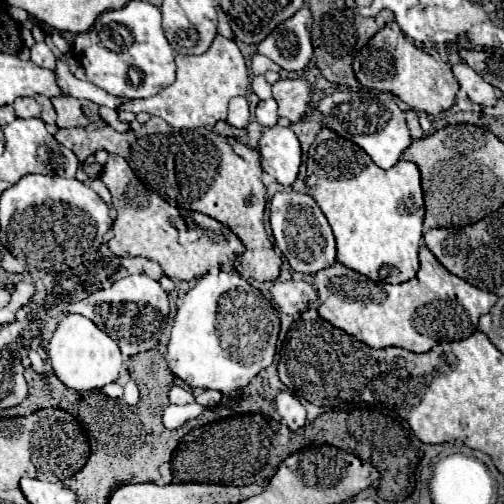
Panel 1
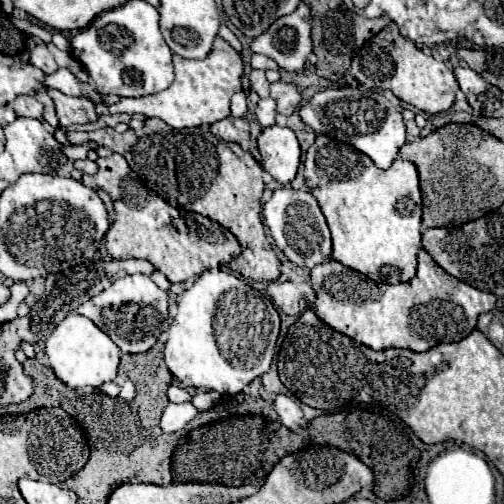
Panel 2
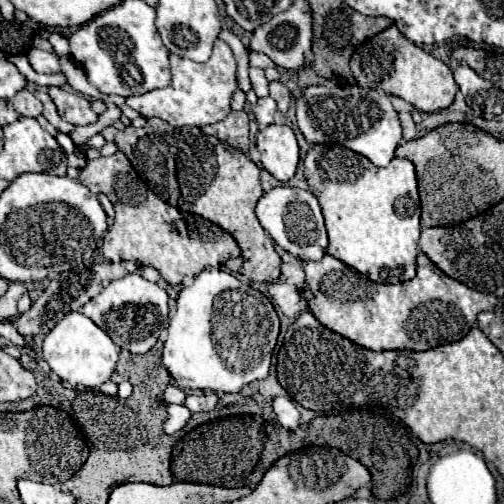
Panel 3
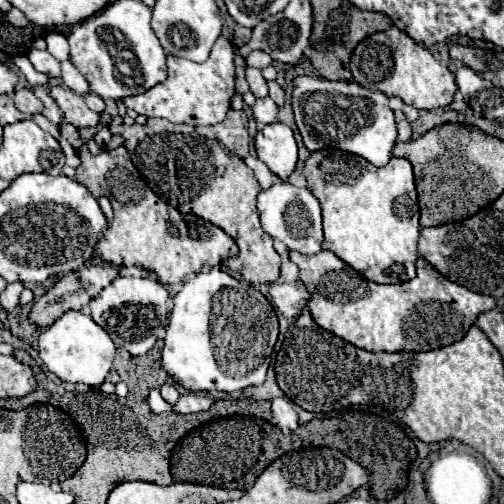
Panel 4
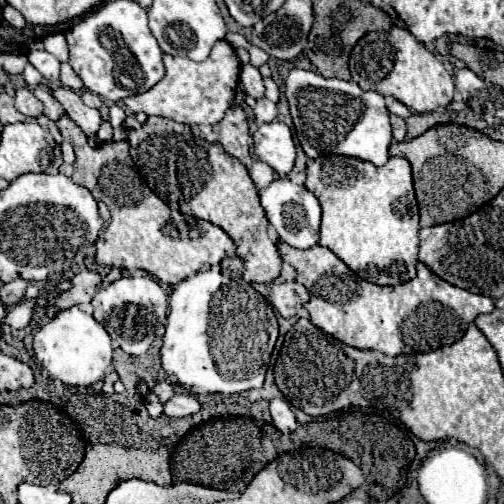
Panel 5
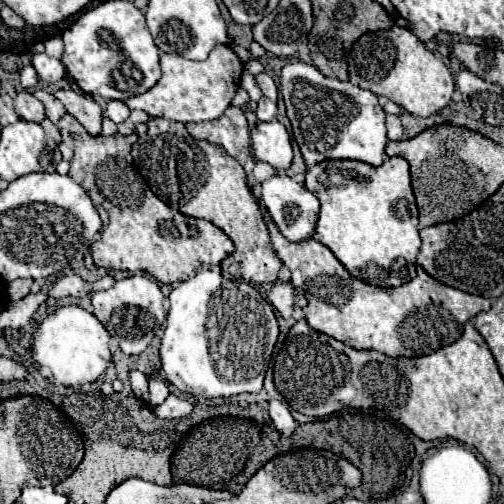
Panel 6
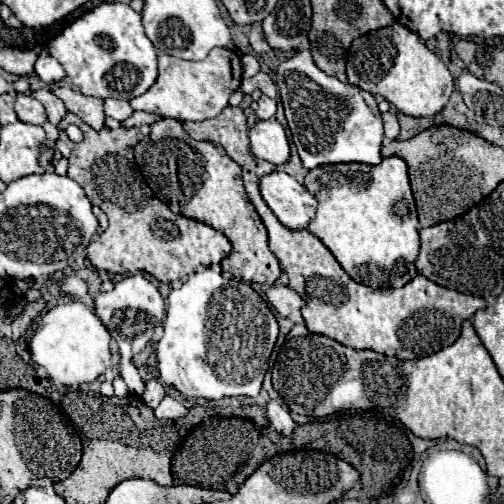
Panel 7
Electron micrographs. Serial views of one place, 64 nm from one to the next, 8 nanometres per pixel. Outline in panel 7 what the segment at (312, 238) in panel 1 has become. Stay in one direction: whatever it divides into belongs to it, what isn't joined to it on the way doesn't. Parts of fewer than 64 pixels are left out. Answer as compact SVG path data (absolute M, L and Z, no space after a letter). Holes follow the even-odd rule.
M282 170L260 178L260 194L280 224L292 232L306 230L316 216L316 198Z

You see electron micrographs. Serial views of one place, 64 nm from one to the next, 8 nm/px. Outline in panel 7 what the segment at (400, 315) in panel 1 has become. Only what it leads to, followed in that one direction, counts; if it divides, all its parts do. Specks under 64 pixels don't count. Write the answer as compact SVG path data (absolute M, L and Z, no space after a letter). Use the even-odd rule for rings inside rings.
M228 106L220 116L212 120L184 122L184 130L194 140L208 140L222 146L226 154L242 166L244 188L268 230L270 250L276 254L280 266L288 274L288 286L300 292L300 296L306 300L302 316L310 332L334 338L336 342L354 350L374 350L386 356L396 356L400 360L414 360L454 344L460 336L462 322L472 318L478 310L486 308L484 298L448 290L434 284L424 274L418 274L402 288L380 290L358 284L342 270L332 252L316 236L312 236L308 230L286 230L260 196L258 176L254 174L256 160L250 152L246 116L240 108Z

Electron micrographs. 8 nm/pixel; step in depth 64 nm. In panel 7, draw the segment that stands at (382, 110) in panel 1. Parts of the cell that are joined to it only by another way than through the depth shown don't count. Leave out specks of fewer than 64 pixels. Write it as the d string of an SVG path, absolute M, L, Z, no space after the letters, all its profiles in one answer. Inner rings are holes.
M310 50L296 52L278 66L276 86L304 168L310 170L320 164L336 162L364 162L376 166L382 162L382 114L370 92L352 84L342 84L338 78L324 74L314 64Z

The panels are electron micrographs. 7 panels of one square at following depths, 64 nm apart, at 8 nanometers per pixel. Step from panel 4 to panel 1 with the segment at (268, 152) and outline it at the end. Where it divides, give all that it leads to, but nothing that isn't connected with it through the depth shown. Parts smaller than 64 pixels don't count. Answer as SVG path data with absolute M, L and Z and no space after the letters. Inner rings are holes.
M272 126L266 128L260 138L260 156L262 168L274 176L282 186L292 186L298 168L302 164L300 142L290 128Z

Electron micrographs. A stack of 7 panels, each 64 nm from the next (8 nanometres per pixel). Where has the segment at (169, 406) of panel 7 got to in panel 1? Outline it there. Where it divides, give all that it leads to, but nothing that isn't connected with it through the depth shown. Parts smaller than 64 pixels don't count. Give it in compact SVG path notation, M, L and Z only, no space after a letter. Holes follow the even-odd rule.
M202 390L198 396L196 396L196 402L198 404L202 404L202 406L208 406L208 408L212 408L212 406L216 406L218 404L218 400L220 400L220 392L216 392L216 390Z

